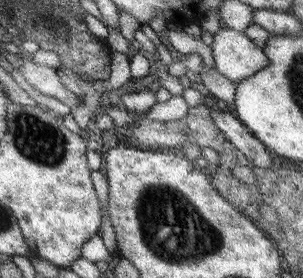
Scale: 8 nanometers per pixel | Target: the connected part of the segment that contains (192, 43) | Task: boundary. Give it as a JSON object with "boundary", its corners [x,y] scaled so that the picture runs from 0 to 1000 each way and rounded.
{"boundary":[[[548,104],[531,140],[554,158],[578,205],[617,191],[653,191],[677,237],[713,252],[700,180],[667,140],[637,137],[607,104],[594,112]]]}

